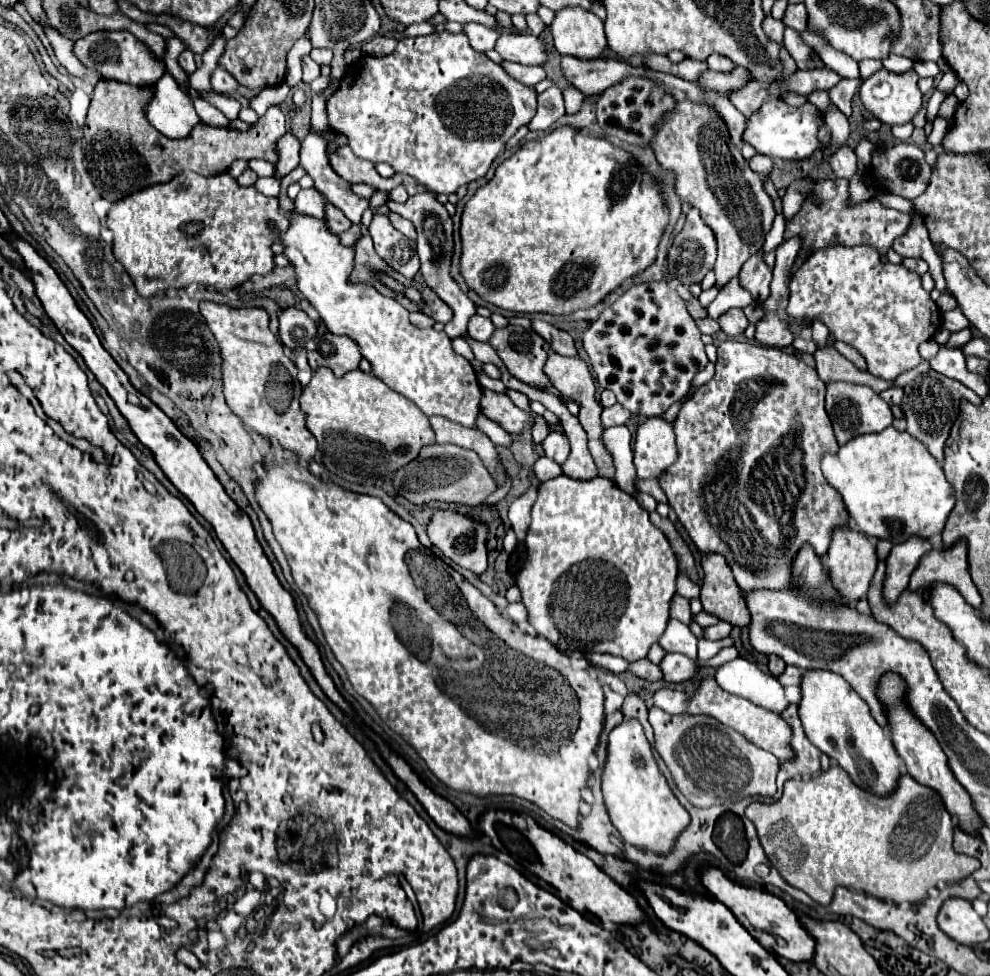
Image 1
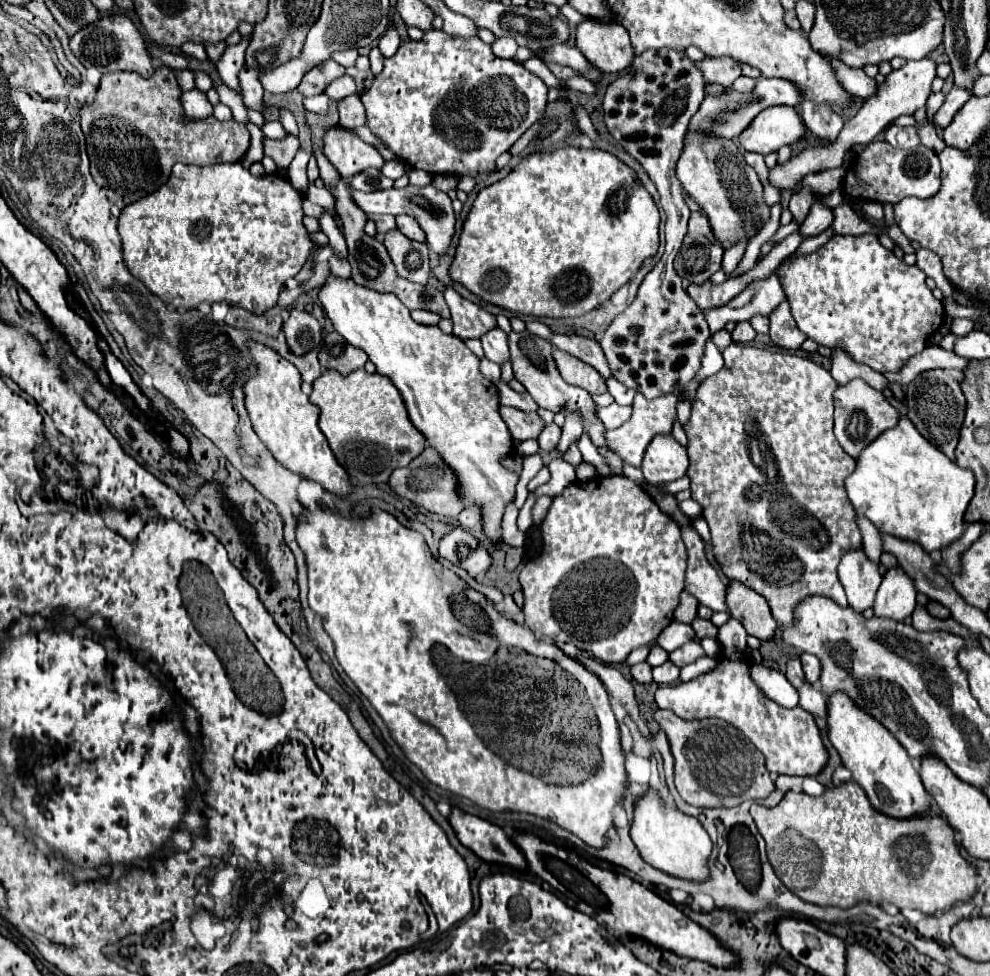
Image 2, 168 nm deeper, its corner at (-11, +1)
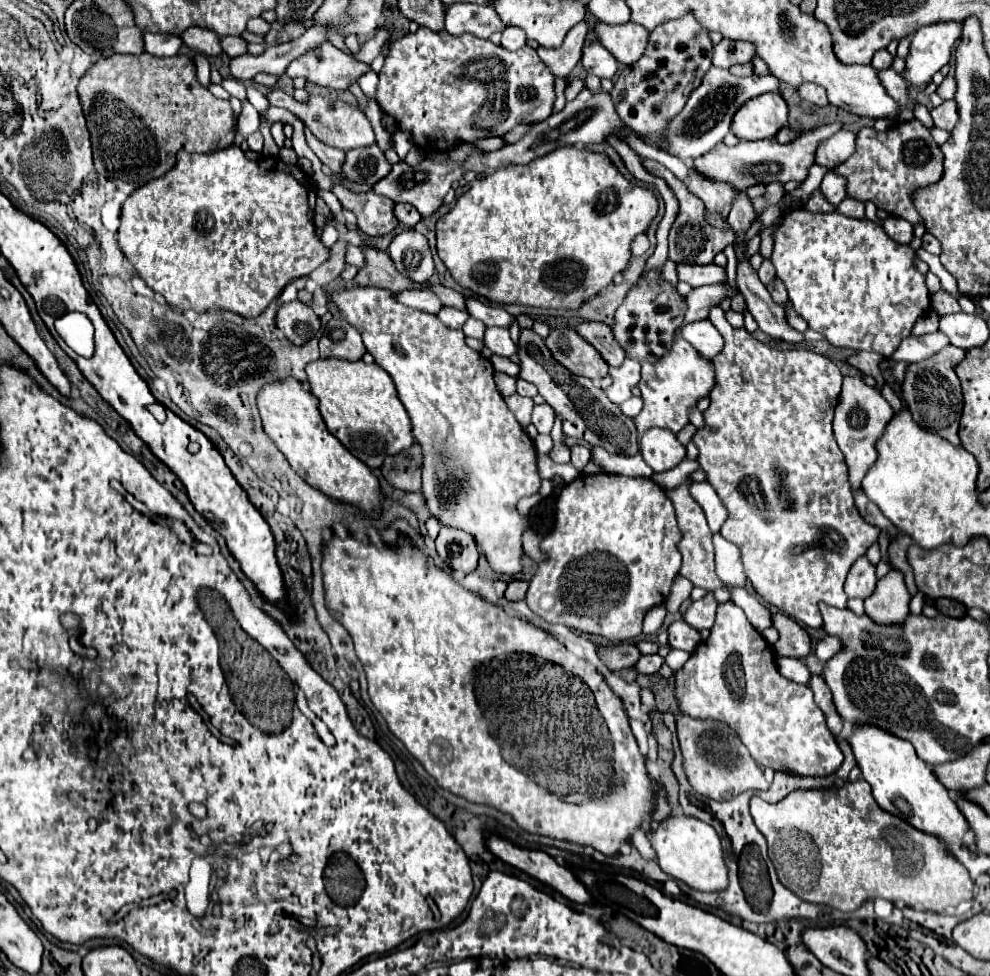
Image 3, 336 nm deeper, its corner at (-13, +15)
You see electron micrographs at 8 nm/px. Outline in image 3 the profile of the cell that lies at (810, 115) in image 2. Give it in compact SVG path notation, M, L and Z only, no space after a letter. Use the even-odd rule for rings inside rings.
M811 83L801 85L801 87L799 87L799 97L805 99L805 101L809 101L809 103L813 103L813 105L817 105L817 107L829 107L827 93L825 93L825 89L819 87L819 85L811 85Z

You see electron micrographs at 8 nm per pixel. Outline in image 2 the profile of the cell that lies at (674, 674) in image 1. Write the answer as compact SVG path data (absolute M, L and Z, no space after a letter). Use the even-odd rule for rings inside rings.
M671 661L653 669L653 681L655 683L677 683L677 679L679 679L679 667L673 665Z

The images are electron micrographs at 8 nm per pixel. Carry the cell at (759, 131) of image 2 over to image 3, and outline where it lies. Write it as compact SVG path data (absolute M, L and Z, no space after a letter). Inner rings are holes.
M765 93L763 97L755 97L739 109L731 131L741 141L757 141L757 139L773 139L779 129L787 127L789 107L779 93Z

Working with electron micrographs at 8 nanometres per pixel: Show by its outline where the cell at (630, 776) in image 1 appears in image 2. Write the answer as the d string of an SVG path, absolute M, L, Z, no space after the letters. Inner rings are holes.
M649 789L635 807L633 827L631 827L631 839L637 845L643 861L647 861L651 867L679 879L687 881L705 881L711 875L709 869L709 855L713 849L713 843L707 835L707 831L701 827L701 823L685 815L677 809L669 809L653 789Z

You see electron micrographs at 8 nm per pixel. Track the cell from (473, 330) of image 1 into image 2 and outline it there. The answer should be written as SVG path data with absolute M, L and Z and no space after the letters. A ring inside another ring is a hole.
M495 327L493 331L485 333L481 337L481 343L483 343L483 351L485 351L485 357L493 363L499 363L503 365L505 361L509 361L509 347L507 347L507 335Z

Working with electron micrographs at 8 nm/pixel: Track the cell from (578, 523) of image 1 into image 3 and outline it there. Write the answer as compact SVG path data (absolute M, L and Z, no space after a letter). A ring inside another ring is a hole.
M597 473L597 475L581 475L577 477L573 483L565 485L563 491L557 497L557 511L555 511L555 529L541 541L541 551L545 553L545 559L539 561L537 565L537 573L533 575L531 583L529 583L529 591L527 591L527 605L533 613L537 613L539 617L543 617L547 623L561 623L567 625L573 631L583 631L589 635L599 635L605 637L607 641L613 643L623 643L623 641L631 641L635 637L641 635L641 623L643 617L649 609L663 605L671 585L675 581L675 577L679 575L681 569L681 553L677 543L681 541L681 531L677 527L677 515L673 509L671 499L667 497L667 493L653 483L651 479L645 477L625 477L625 475L609 475L609 473Z

